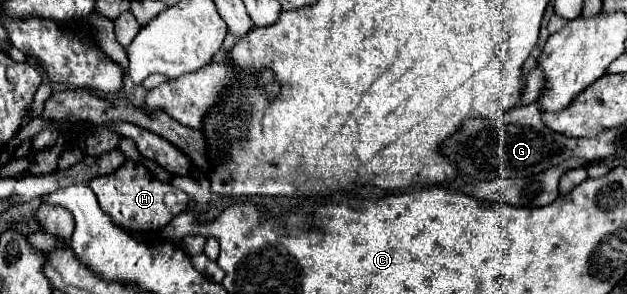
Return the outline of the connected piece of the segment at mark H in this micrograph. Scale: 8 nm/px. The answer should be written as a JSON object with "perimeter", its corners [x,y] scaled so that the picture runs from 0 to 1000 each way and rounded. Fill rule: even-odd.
{"perimeter":[[[196,561],[193,575],[180,582],[180,588],[167,595],[167,602],[145,609],[142,629],[145,629],[145,643],[155,663],[161,711],[180,745],[183,765],[209,779],[209,786],[222,786],[222,793],[260,779],[276,738],[282,738],[289,718],[295,718],[298,684],[301,684],[298,656],[292,656],[282,636],[276,636],[276,704],[270,704],[266,684],[263,684],[266,656],[273,650],[270,616],[250,609],[228,561],[212,561],[212,568]]]}

